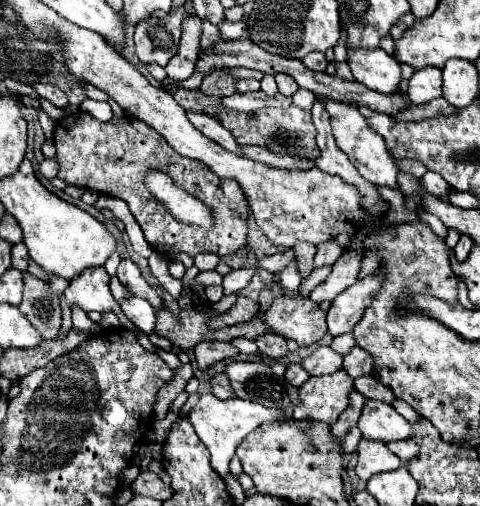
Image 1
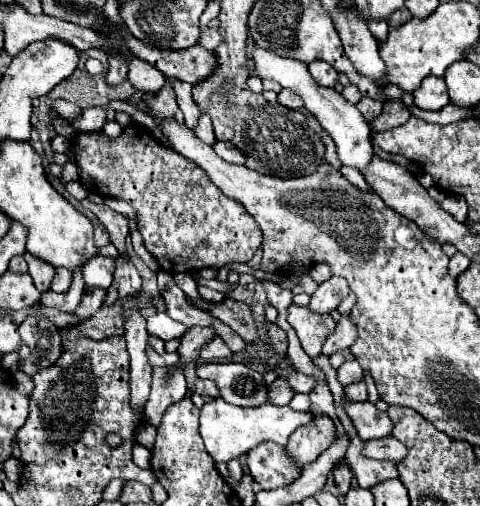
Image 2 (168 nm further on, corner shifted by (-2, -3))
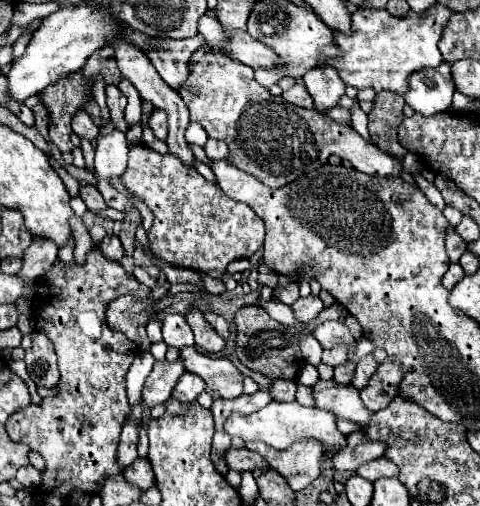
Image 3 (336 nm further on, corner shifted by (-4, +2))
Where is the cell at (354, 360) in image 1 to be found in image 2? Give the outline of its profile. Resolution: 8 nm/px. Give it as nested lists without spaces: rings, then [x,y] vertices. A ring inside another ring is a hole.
[[[349,360],[349,362],[345,362],[345,364],[337,370],[337,378],[339,378],[341,386],[355,384],[357,380],[363,378],[363,368],[357,364],[357,360]]]

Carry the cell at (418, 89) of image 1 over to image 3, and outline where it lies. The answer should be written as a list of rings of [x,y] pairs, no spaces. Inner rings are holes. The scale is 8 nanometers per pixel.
[[[443,61],[435,69],[427,67],[423,71],[415,71],[415,75],[409,75],[409,91],[403,97],[415,113],[435,115],[451,107],[453,93],[455,85],[451,79],[451,65]]]

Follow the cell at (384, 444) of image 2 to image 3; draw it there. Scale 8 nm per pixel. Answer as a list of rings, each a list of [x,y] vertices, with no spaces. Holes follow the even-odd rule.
[[[361,431],[347,437],[347,447],[333,455],[333,465],[339,471],[357,471],[363,463],[383,457],[385,445],[381,441],[369,441]]]

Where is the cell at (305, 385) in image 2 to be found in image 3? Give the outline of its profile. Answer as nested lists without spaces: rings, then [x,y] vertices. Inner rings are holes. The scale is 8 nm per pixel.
[[[277,379],[273,381],[271,385],[271,397],[273,401],[277,403],[283,403],[283,401],[293,401],[295,399],[295,381],[287,381],[287,379]]]

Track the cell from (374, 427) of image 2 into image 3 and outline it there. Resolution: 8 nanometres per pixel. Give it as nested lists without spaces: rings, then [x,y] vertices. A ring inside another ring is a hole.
[[[317,381],[313,385],[313,399],[315,407],[335,413],[337,417],[349,419],[365,427],[371,419],[371,413],[365,409],[363,401],[359,399],[359,391],[351,385],[341,385],[331,381]]]

